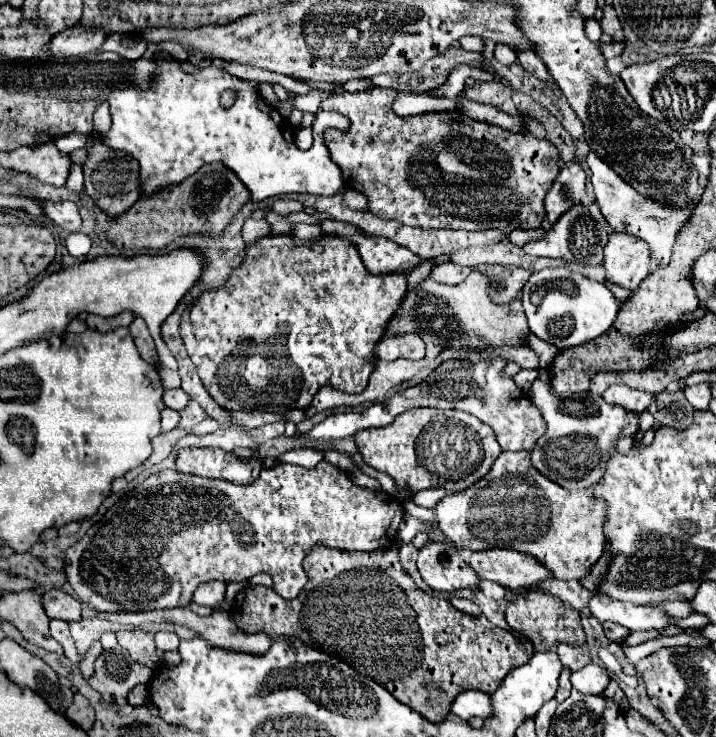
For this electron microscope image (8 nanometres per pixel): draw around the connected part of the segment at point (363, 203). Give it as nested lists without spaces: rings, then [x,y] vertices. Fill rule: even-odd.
[[[342,188],[342,200],[344,200],[344,204],[346,204],[348,208],[352,208],[352,210],[356,210],[356,212],[358,212],[358,210],[360,210],[360,212],[370,212],[366,196],[360,194],[360,192],[356,192],[356,190],[352,190],[352,188]]]

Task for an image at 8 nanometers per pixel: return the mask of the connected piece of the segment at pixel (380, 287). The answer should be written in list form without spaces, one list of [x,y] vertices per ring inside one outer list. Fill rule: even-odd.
[[[266,236],[262,240],[256,240],[254,244],[248,244],[248,260],[236,272],[228,278],[228,284],[220,286],[220,290],[204,292],[194,306],[190,306],[180,324],[180,336],[186,344],[188,356],[198,368],[200,380],[208,394],[226,410],[266,410],[266,412],[286,412],[292,408],[308,408],[314,394],[322,386],[332,386],[336,390],[342,390],[346,394],[360,394],[368,386],[368,378],[376,366],[376,344],[382,340],[382,334],[396,314],[402,296],[406,294],[406,276],[404,274],[388,274],[388,276],[372,276],[356,252],[356,246],[350,240],[338,240],[338,236],[322,236],[320,240],[300,240],[296,236]],[[268,398],[286,398],[288,404],[268,404]]]

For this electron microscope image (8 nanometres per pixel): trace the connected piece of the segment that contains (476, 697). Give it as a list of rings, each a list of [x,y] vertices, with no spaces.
[[[466,690],[462,692],[454,704],[452,704],[452,712],[456,716],[460,716],[462,720],[470,720],[474,716],[480,716],[480,718],[486,718],[492,714],[492,708],[490,708],[490,696],[480,692],[480,690]]]

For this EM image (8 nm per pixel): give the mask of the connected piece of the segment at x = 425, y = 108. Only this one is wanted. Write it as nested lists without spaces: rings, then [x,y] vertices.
[[[402,92],[392,104],[392,110],[398,116],[412,116],[412,114],[424,114],[424,112],[438,112],[438,110],[454,110],[456,100],[448,98],[436,98],[430,94],[408,94]]]

